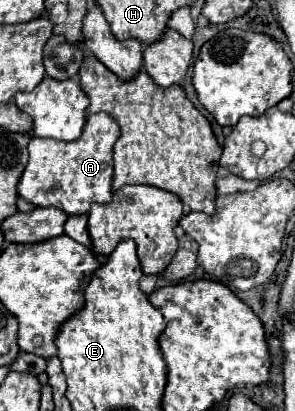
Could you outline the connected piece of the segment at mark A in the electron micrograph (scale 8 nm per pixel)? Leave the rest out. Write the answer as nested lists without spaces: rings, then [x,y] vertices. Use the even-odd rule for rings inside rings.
[[[106,113],[88,115],[82,137],[72,143],[32,137],[28,143],[30,159],[18,183],[20,197],[36,207],[56,207],[68,215],[84,215],[90,211],[92,203],[110,203],[114,175],[112,149],[118,137],[118,123]]]

